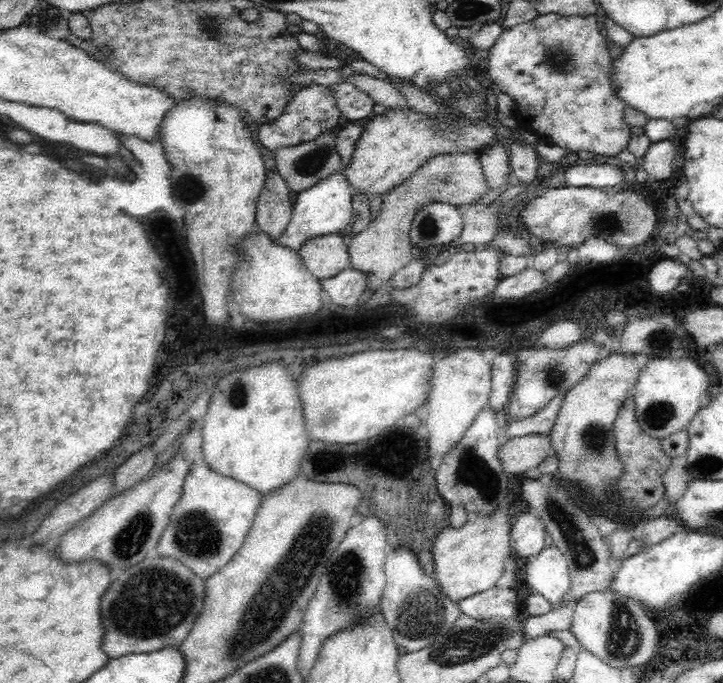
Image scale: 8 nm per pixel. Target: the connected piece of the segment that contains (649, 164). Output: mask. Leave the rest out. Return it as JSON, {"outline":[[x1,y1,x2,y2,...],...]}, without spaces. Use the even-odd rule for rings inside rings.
{"outline":[[664,139,651,142,639,162,650,178,664,180,670,178,670,174,674,172,674,160,676,160,676,150,670,139]]}

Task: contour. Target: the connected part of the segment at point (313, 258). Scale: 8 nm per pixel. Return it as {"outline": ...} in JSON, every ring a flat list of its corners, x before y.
{"outline":[[340,233,312,238,300,248,300,258,319,281,332,278,349,267,347,240]]}

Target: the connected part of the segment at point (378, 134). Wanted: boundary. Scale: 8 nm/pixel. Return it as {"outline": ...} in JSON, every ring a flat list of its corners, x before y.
{"outline":[[473,91,472,94,471,99,464,99,460,92,460,100,452,106,459,106,464,114,477,123,476,126,448,125,435,117,417,113,412,108,408,112,386,109,382,115,363,122,364,128,360,138,355,142,350,161,341,170,351,194,361,194,366,199,377,196,384,200,388,192,404,184,429,158,442,153,478,151,497,143,494,129,485,121,487,103,481,104]]}

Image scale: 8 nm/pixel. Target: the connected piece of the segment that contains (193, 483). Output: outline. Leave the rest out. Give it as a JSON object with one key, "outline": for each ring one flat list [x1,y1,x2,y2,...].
{"outline":[[203,462,186,475,178,502,171,508,169,520,160,535,153,555,171,558,186,566,198,578,208,578,242,548,261,505,256,490,238,480,220,476]]}

